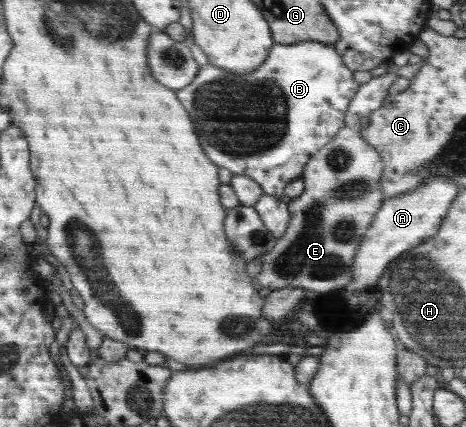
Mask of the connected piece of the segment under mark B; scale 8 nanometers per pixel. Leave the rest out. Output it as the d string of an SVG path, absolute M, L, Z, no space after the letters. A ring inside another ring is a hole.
M327 43L276 44L272 58L267 58L258 69L248 74L236 74L207 64L190 85L177 90L176 94L180 102L184 102L183 106L192 110L196 130L200 130L199 142L204 142L204 150L208 150L211 162L228 169L233 175L254 179L269 196L283 197L287 186L303 177L311 157L348 126L347 109L362 85L360 78L356 78L356 70L347 64L339 51Z

